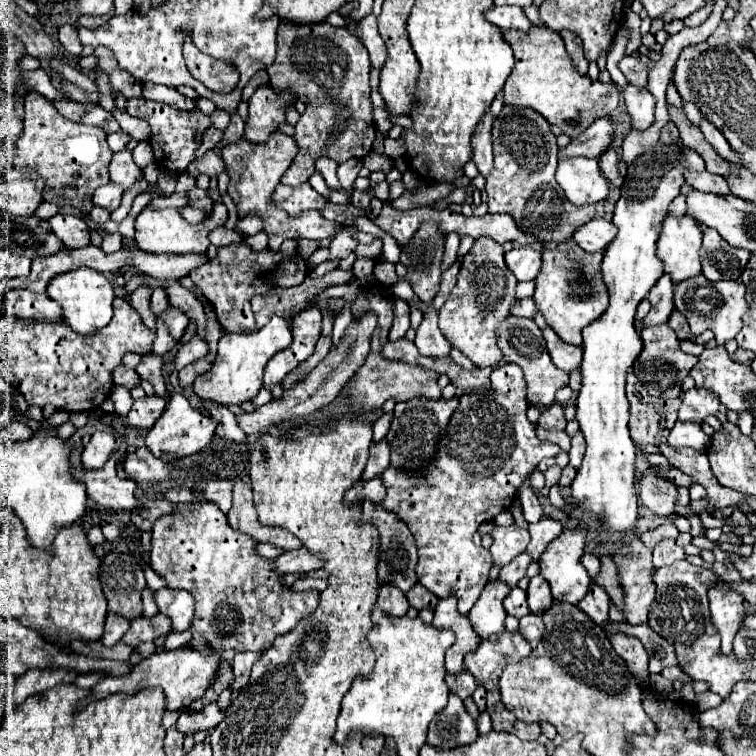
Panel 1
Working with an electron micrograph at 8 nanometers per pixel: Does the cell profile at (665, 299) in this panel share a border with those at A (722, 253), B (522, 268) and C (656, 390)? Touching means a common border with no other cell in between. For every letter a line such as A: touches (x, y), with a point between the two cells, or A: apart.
A: apart
B: apart
C: touches (654, 325)

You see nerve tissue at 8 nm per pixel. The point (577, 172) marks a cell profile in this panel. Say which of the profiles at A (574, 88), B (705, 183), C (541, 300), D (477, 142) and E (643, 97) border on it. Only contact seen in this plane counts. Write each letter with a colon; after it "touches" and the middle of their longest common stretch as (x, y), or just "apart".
A: apart
B: apart
C: apart
D: apart
E: apart

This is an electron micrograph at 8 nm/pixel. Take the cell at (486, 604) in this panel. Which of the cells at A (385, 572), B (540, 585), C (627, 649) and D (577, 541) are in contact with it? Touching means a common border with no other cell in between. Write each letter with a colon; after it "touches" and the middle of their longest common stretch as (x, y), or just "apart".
A: apart
B: apart
C: apart
D: apart

